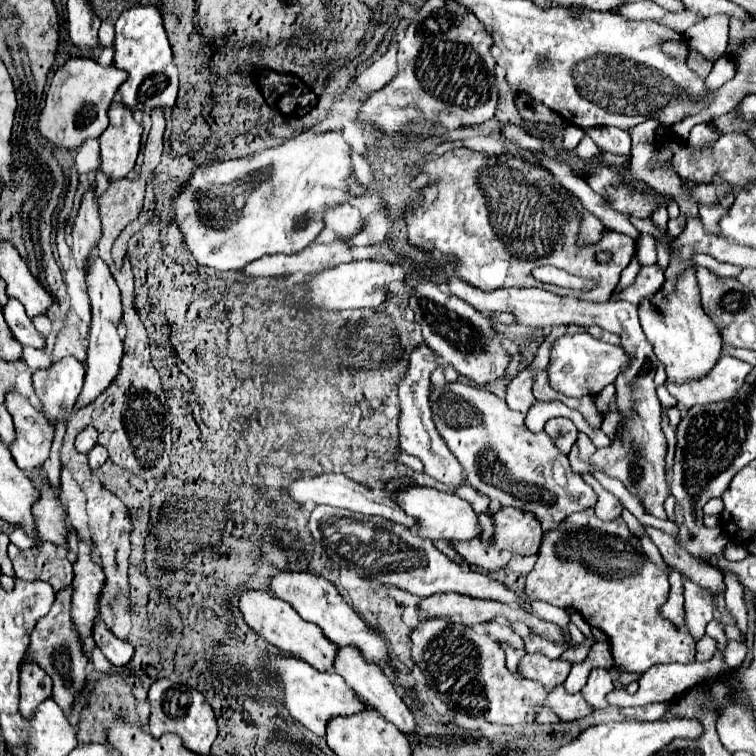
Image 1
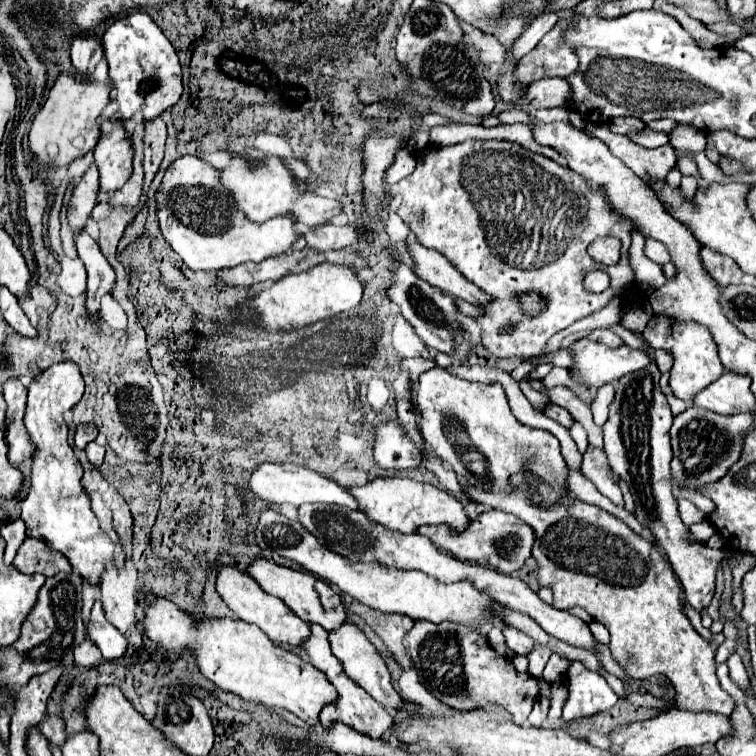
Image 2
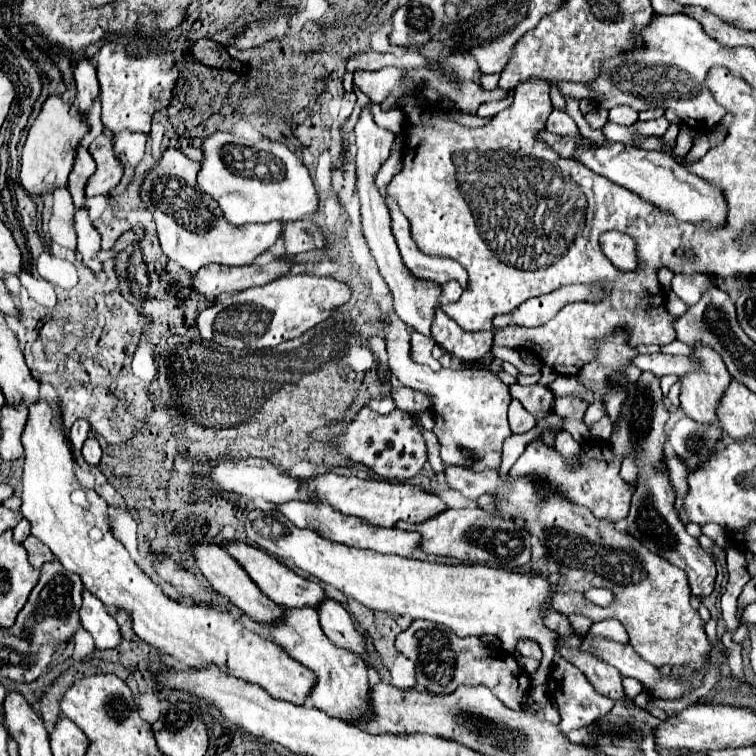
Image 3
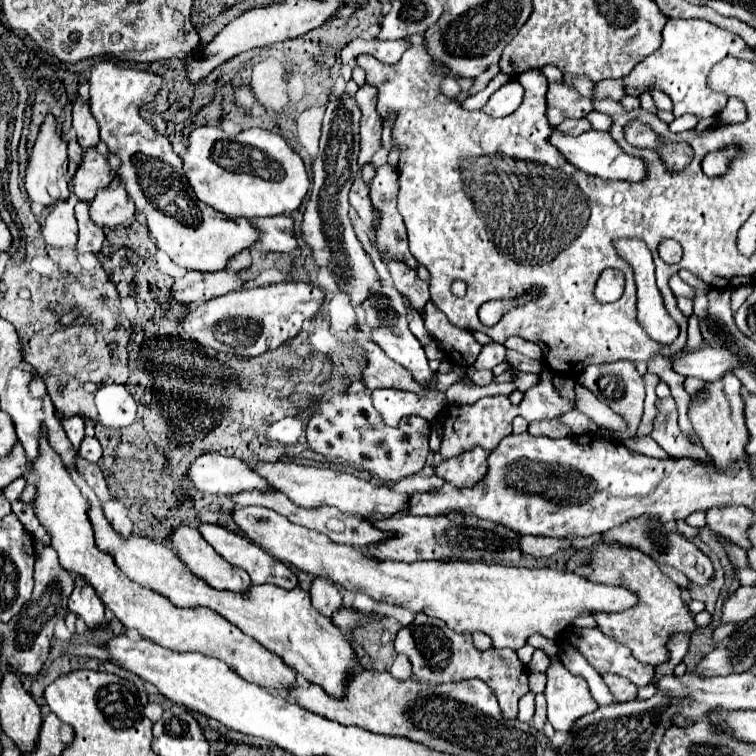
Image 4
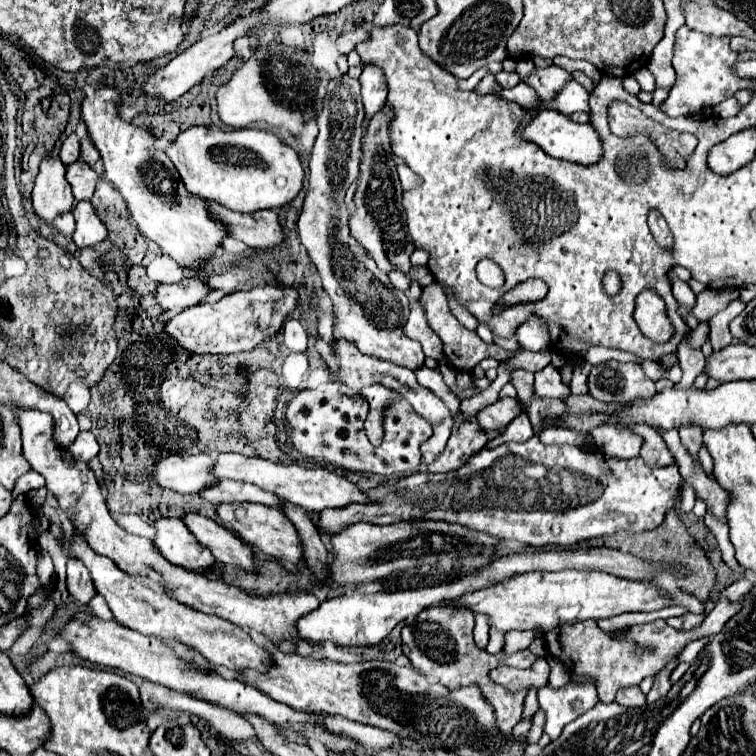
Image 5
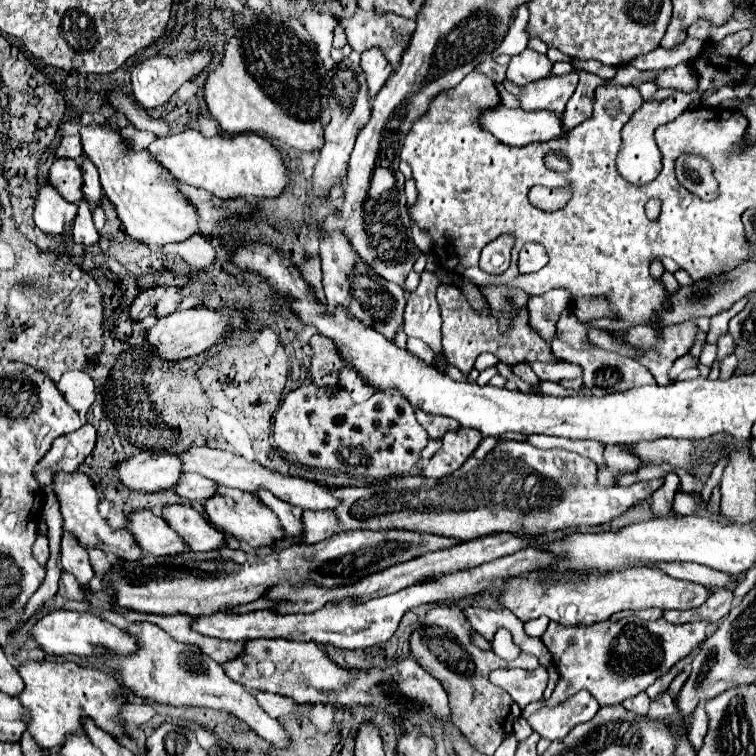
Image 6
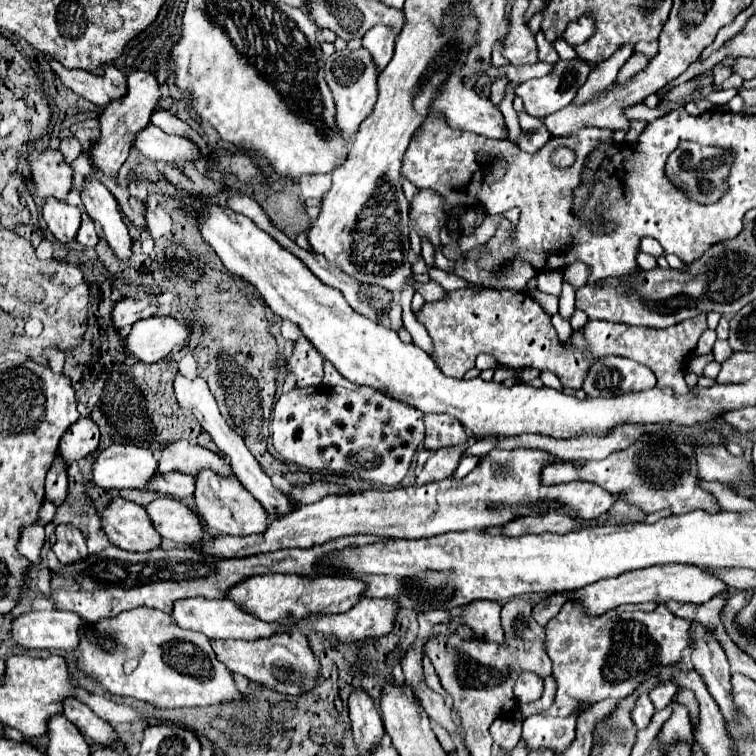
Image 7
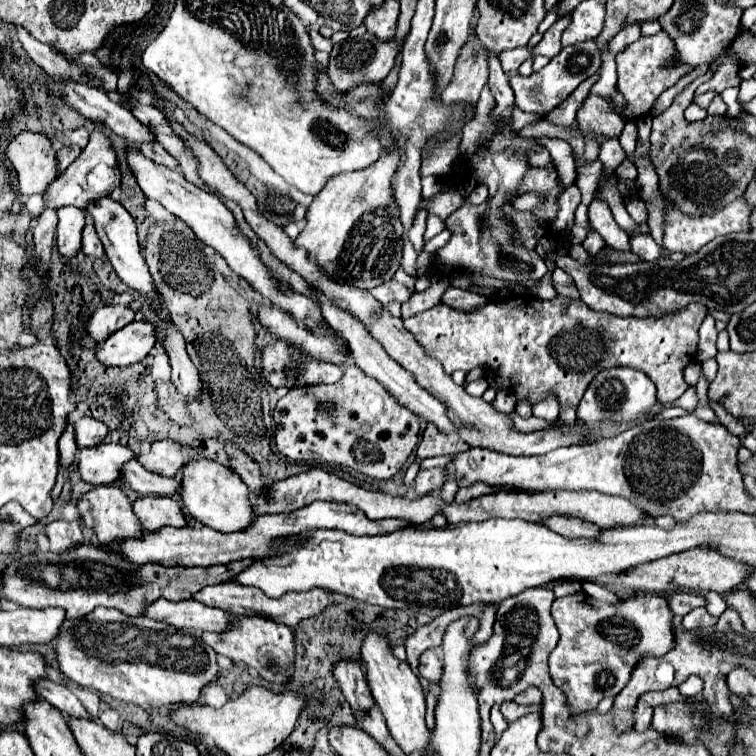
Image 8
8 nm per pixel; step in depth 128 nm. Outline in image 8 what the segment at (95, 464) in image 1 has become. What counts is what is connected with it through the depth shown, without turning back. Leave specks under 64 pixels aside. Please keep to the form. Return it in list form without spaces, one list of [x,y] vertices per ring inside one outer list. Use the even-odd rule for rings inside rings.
[[[84,416],[80,422],[74,424],[74,428],[76,428],[78,448],[92,446],[92,438],[104,438],[108,434],[108,426],[96,418],[90,418],[90,416]]]

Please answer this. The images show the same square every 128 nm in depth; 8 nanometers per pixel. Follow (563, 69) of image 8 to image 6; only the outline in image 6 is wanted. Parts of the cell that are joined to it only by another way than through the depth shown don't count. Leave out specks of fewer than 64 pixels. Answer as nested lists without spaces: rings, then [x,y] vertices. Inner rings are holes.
[[[570,72],[564,76],[546,76],[546,80],[530,82],[522,88],[522,96],[518,96],[522,110],[536,112],[548,110],[560,116],[568,98],[574,94],[578,84],[578,72]]]

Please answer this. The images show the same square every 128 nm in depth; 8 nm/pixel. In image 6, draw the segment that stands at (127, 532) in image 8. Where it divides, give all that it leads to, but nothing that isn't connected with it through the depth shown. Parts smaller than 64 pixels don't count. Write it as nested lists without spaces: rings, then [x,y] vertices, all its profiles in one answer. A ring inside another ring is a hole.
[[[132,510],[126,514],[126,530],[136,538],[136,544],[154,556],[170,556],[184,552],[184,542],[164,524],[160,516],[154,516],[150,510]]]

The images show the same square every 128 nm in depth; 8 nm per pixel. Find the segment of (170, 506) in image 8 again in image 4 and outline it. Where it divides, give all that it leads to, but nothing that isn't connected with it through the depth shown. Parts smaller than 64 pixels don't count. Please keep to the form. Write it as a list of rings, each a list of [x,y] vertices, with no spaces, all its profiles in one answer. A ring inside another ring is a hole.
[[[200,524],[198,526],[198,532],[204,536],[204,540],[224,558],[228,560],[230,564],[234,564],[236,568],[242,568],[248,572],[252,584],[274,584],[274,586],[280,586],[280,588],[294,588],[298,584],[296,580],[296,574],[286,566],[282,564],[280,560],[276,560],[274,556],[266,554],[264,550],[260,550],[256,544],[252,544],[248,538],[220,526],[220,524]]]

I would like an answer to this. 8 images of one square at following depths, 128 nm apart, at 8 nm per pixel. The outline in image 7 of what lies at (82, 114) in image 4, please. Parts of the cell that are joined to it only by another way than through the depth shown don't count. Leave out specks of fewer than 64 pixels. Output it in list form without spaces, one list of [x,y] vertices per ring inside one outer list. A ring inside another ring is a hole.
[[[86,176],[80,198],[88,216],[102,226],[106,242],[112,248],[114,256],[126,264],[132,256],[132,236],[112,192],[94,176]]]

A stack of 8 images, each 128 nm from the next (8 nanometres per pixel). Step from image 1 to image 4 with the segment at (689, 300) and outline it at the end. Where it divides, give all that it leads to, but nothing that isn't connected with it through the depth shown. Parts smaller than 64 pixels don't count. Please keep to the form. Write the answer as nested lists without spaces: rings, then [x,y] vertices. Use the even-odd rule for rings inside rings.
[[[728,372],[728,376],[724,376],[724,380],[706,382],[702,388],[706,392],[704,402],[694,404],[688,412],[690,422],[702,440],[704,450],[710,454],[710,458],[718,470],[726,470],[732,462],[748,458],[746,446],[750,442],[750,434],[746,428],[744,400],[740,396],[740,388],[742,388],[742,384],[740,384],[740,380],[736,380],[736,376],[732,372]]]

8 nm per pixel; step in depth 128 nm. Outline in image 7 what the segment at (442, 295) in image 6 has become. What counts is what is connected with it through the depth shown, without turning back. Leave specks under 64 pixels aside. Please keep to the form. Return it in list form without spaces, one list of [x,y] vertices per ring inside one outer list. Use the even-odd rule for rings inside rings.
[[[484,288],[482,292],[454,290],[448,300],[424,304],[416,314],[418,322],[426,326],[434,352],[430,354],[436,366],[450,378],[462,378],[478,354],[490,354],[500,366],[522,370],[534,368],[538,372],[550,370],[556,374],[564,388],[580,390],[590,366],[596,360],[608,356],[622,356],[648,366],[658,378],[660,388],[672,388],[678,396],[688,394],[688,384],[682,378],[686,374],[686,362],[696,348],[700,334],[706,330],[706,314],[698,314],[692,320],[684,320],[670,328],[644,328],[626,326],[608,320],[588,320],[582,330],[574,330],[568,342],[560,342],[550,322],[550,314],[526,292]]]

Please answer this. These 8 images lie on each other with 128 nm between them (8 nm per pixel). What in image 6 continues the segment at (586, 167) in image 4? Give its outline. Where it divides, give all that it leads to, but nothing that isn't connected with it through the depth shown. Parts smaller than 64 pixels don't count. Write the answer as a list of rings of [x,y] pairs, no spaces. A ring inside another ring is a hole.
[[[504,104],[480,112],[480,126],[508,146],[548,142],[564,134],[562,122],[552,112],[510,110]]]

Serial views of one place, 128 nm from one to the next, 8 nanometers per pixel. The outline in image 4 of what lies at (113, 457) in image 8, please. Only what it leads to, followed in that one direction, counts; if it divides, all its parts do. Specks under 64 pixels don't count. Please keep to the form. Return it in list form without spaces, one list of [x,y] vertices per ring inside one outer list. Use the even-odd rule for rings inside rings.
[[[218,452],[198,456],[188,470],[188,480],[202,494],[228,496],[240,490],[268,490],[270,486],[250,472],[238,458],[226,458]]]

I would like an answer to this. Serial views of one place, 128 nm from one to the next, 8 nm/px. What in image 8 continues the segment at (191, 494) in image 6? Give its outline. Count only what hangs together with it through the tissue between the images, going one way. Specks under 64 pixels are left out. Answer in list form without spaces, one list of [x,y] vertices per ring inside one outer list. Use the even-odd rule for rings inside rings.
[[[134,458],[124,464],[118,480],[122,484],[128,484],[140,496],[170,496],[178,488],[178,482],[174,478],[164,478],[144,470]]]

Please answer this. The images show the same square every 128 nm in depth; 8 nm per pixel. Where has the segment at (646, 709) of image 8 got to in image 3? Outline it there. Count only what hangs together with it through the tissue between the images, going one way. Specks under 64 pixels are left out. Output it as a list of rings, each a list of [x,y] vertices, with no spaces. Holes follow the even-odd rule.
[[[588,654],[588,680],[596,688],[596,692],[600,692],[612,700],[626,698],[620,672],[614,666],[598,660],[592,654]]]

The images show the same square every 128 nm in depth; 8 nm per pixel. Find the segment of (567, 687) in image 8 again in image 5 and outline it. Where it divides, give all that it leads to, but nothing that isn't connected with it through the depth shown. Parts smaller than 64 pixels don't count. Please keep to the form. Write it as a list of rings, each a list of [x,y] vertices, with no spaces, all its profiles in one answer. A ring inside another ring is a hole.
[[[722,600],[720,604],[714,606],[714,610],[704,618],[704,622],[692,630],[678,632],[666,624],[666,620],[656,620],[652,624],[638,624],[622,630],[620,634],[610,634],[600,630],[596,620],[586,620],[580,624],[562,624],[554,630],[550,630],[546,638],[546,646],[554,658],[558,658],[570,674],[576,676],[586,676],[598,690],[598,698],[604,704],[614,702],[616,692],[620,688],[628,686],[638,686],[646,676],[658,674],[672,658],[676,658],[686,644],[704,638],[704,636],[714,636],[720,632],[720,628],[740,610],[740,602],[728,604]]]

